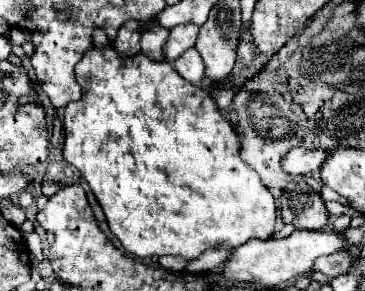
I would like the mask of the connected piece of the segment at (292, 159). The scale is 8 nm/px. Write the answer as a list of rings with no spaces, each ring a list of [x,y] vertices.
[[[296,147],[288,151],[282,159],[282,169],[292,175],[306,175],[306,173],[318,173],[320,165],[324,163],[324,157],[328,157],[328,151],[324,149],[304,149]]]

